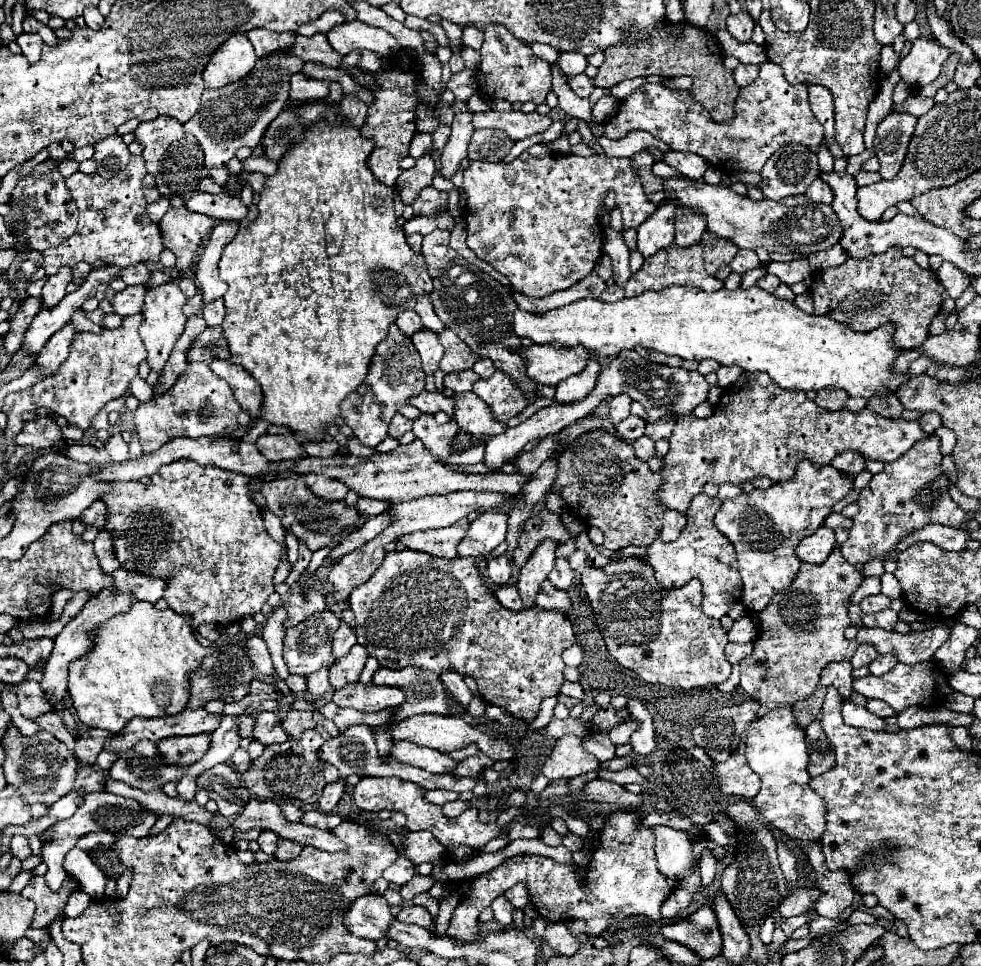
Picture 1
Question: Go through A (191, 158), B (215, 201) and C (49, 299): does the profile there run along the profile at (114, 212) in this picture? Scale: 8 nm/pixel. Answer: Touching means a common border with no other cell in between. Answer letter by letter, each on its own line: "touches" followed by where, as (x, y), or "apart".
A: touches (145, 163)
B: apart
C: touches (58, 269)

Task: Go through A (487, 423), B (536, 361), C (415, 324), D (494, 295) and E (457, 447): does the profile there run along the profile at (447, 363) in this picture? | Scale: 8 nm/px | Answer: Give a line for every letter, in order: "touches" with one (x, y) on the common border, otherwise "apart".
A: apart
B: apart
C: apart
D: touches (463, 341)
E: apart

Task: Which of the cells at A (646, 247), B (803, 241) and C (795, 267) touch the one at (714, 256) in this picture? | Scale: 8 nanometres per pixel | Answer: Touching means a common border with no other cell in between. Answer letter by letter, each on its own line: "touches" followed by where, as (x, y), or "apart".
A: apart
B: touches (726, 239)
C: apart

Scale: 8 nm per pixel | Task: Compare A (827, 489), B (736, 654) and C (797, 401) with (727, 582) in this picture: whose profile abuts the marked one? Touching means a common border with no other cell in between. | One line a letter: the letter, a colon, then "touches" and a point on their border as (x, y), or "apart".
A: touches (732, 547)
B: apart
C: touches (691, 501)

